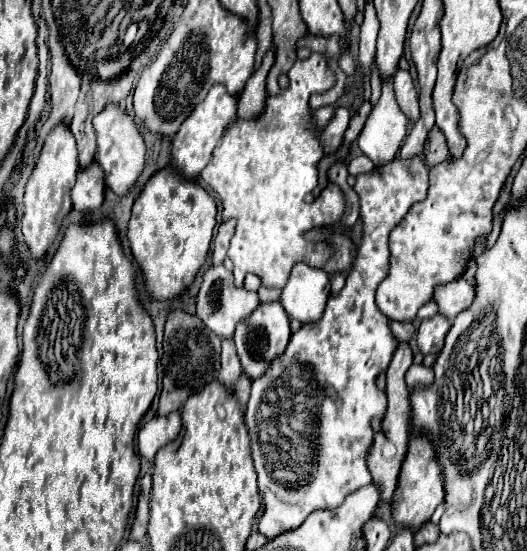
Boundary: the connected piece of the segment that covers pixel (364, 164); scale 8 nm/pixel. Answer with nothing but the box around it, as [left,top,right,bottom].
[348,156,374,176]

